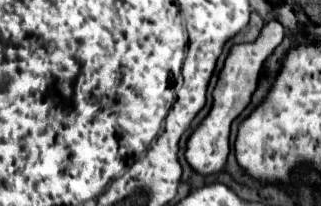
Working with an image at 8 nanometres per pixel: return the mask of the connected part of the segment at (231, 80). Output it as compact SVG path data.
M276 20L264 25L257 42L253 44L235 44L225 60L225 66L219 74L219 82L213 90L213 108L209 116L201 122L201 126L189 136L187 140L187 162L203 176L219 172L227 160L229 154L229 126L231 122L245 110L245 106L251 102L251 96L257 88L259 72L267 56L283 41L283 26Z

